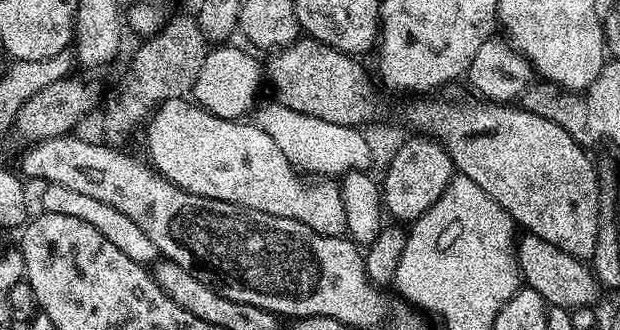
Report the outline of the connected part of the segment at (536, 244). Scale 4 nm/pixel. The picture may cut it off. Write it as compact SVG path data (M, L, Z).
M525 235L522 241L520 238L516 242L515 260L522 282L528 288L539 291L539 295L543 295L546 306L572 311L594 304L593 300L597 297L597 291L599 292L599 284L593 270L582 258L567 255L562 249L543 239Z

